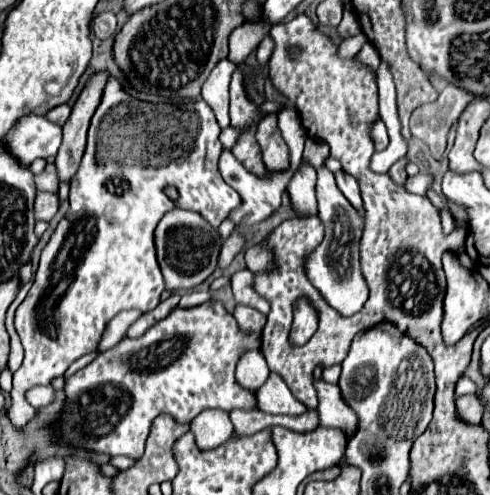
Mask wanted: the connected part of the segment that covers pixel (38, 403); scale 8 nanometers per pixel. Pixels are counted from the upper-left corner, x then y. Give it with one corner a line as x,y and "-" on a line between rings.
37,385
37,387
33,387
33,389
29,389
25,393
25,399
33,407
43,407
43,405
47,405
47,403
53,401
53,387
49,387
49,385

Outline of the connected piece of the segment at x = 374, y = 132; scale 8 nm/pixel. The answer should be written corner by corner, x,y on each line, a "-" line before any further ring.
375,119
369,127
369,135
371,135
371,141
375,143
375,151
383,151
387,145
389,145
389,137
387,137
387,127
381,119

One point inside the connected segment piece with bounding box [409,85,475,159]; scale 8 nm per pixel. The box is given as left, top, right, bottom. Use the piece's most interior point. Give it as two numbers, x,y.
431,123

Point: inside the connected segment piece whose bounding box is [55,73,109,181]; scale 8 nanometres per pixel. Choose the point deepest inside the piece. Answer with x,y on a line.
75,130

